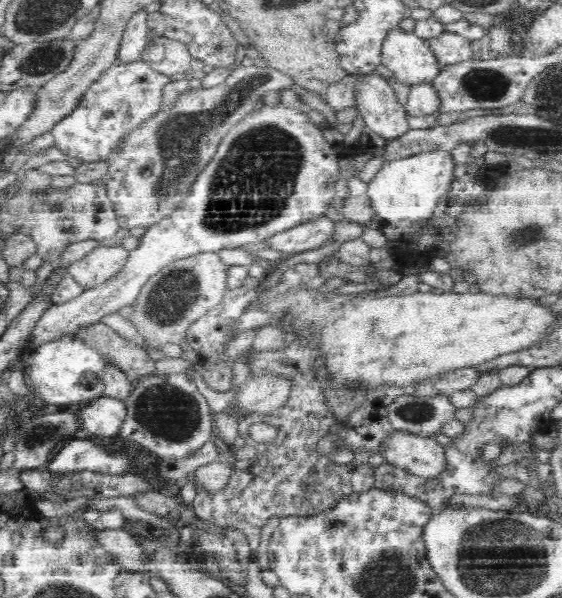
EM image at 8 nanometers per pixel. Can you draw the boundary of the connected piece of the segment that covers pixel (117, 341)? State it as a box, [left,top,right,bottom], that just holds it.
[78,323,156,382]

